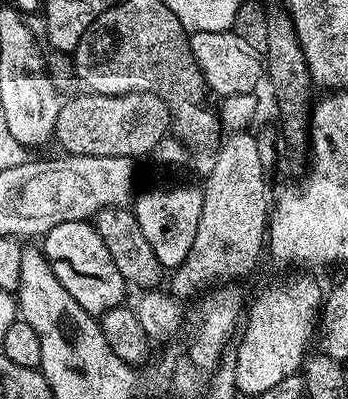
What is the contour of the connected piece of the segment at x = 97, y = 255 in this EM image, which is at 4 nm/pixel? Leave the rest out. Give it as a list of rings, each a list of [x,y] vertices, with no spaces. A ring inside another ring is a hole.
[[[90,221],[59,223],[47,230],[43,238],[41,253],[50,264],[51,270],[61,280],[65,292],[85,308],[93,316],[112,310],[115,306],[124,305],[123,298],[129,293],[127,281],[117,272],[117,264],[113,264],[113,256],[109,256],[109,248],[105,248],[105,240],[95,230]]]

